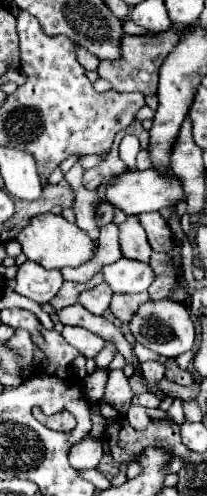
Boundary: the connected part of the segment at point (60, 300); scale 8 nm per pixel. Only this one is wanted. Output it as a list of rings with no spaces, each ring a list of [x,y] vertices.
[[[96,274],[90,282],[86,284],[74,284],[74,282],[64,282],[62,288],[58,290],[58,294],[54,296],[54,300],[50,302],[54,306],[54,310],[60,310],[60,308],[66,308],[74,302],[78,302],[78,296],[84,292],[84,290],[92,290],[94,286],[98,286],[98,280],[100,280],[100,274]]]

